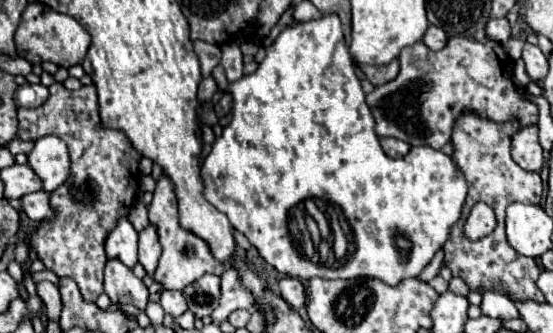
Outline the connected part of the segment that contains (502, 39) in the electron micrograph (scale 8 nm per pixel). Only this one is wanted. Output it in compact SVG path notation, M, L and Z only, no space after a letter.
M504 17L494 19L492 23L486 25L486 35L490 39L496 39L498 43L506 43L510 39L510 25L508 25L508 21Z

